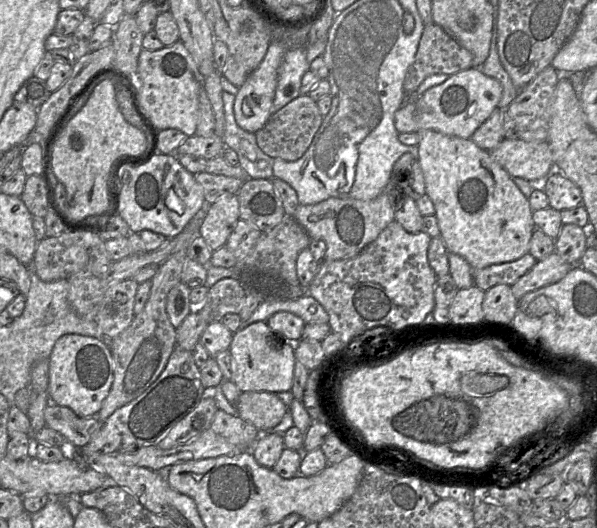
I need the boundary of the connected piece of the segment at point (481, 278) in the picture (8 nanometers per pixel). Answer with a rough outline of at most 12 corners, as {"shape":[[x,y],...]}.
{"shape":[[529,253],[518,260],[473,270],[483,291],[512,286],[537,260]]}

